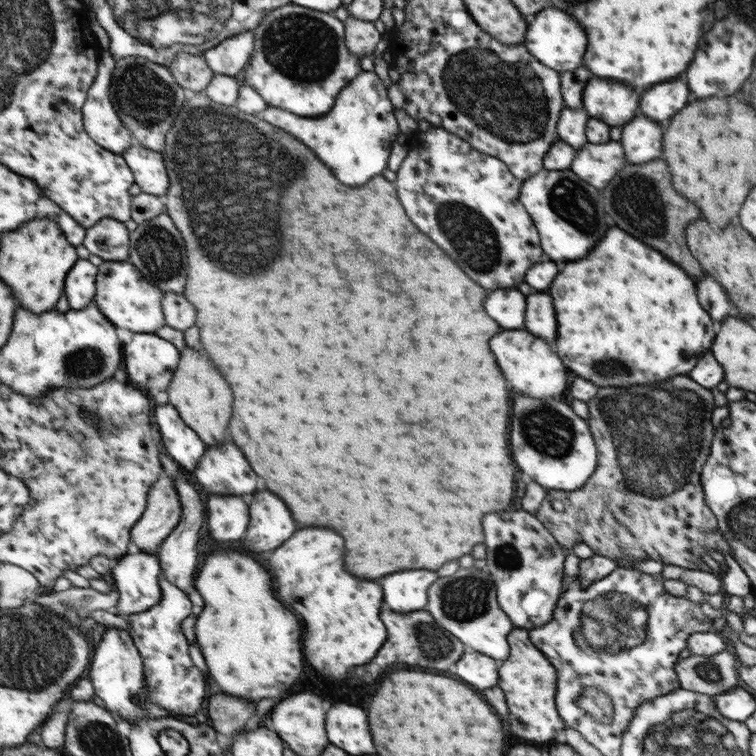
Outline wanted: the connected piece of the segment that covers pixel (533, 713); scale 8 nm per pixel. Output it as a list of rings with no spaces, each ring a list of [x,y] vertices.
[[[513,628],[508,634],[510,660],[502,662],[502,684],[500,688],[508,700],[508,724],[510,732],[532,742],[548,742],[564,730],[564,719],[556,706],[557,674],[546,656],[530,642],[526,629]]]

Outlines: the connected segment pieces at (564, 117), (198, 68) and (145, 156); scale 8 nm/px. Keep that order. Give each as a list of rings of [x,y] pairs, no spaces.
[[[565,106],[558,119],[557,132],[559,140],[569,144],[576,152],[586,144],[585,128],[590,116],[584,114],[582,108]]]
[[[181,52],[170,69],[179,84],[194,93],[206,92],[216,75],[204,55],[188,52]]]
[[[136,143],[123,155],[133,168],[142,192],[166,198],[171,178],[164,154]]]

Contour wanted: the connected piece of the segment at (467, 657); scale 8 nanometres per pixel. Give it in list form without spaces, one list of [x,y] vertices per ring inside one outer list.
[[[470,650],[470,654],[464,654],[456,662],[456,672],[460,680],[466,680],[466,684],[486,690],[498,684],[498,660],[492,660],[481,652]]]

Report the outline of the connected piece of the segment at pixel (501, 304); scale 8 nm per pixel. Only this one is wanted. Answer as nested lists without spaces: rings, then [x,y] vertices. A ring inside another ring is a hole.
[[[500,289],[490,294],[490,316],[494,316],[506,330],[524,326],[524,306],[526,296],[519,290]]]

